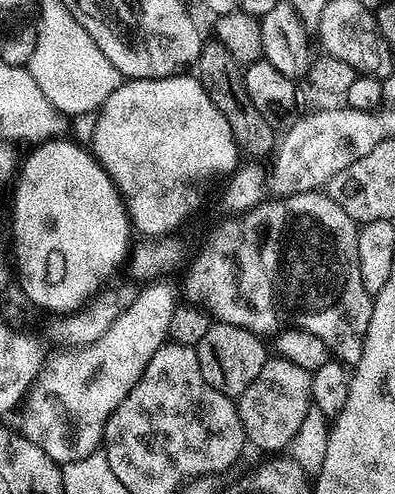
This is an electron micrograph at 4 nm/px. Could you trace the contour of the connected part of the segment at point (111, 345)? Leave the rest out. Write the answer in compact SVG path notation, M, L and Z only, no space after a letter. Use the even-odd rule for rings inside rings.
M160 284L149 285L152 286L149 290L137 293L118 316L118 320L114 320L114 324L110 324L110 328L106 328L106 332L102 332L98 340L94 340L89 346L65 349L65 354L60 354L57 358L49 357L44 369L37 374L32 389L22 403L22 432L31 442L41 446L50 460L67 464L97 453L104 441L106 420L110 420L114 408L118 408L118 404L126 400L130 388L138 384L146 364L150 364L150 356L154 356L154 352L158 352L158 348L169 341L170 316L174 316L178 302L170 287L156 285Z

